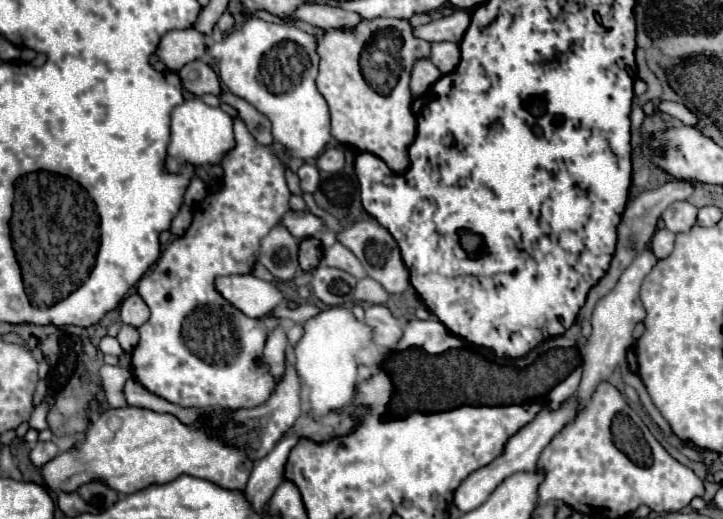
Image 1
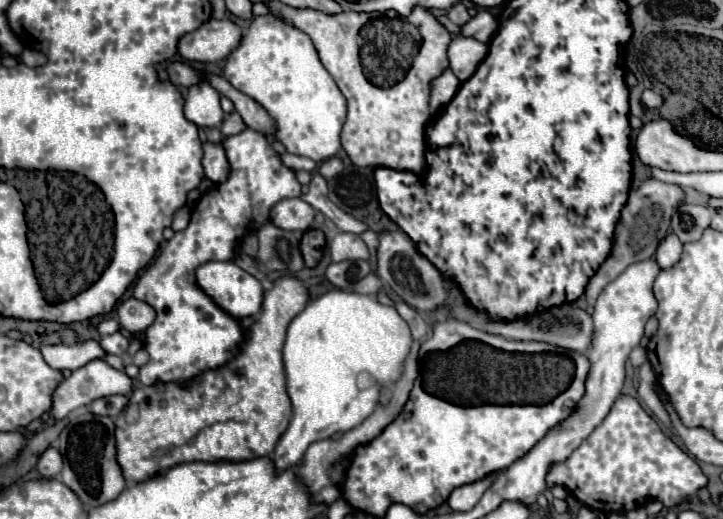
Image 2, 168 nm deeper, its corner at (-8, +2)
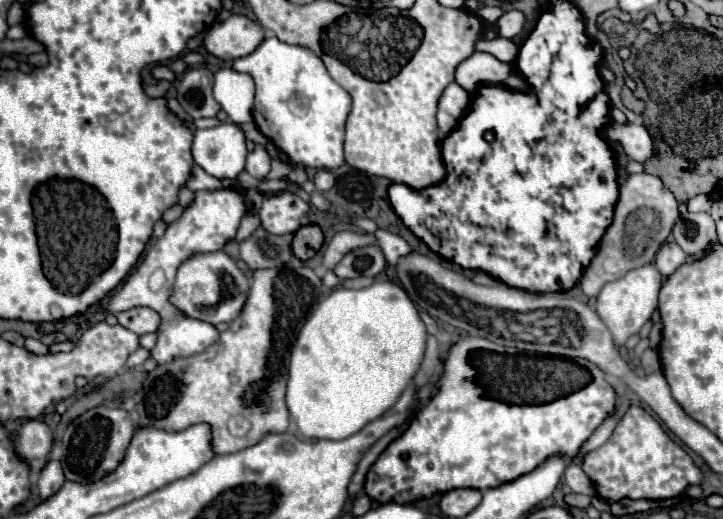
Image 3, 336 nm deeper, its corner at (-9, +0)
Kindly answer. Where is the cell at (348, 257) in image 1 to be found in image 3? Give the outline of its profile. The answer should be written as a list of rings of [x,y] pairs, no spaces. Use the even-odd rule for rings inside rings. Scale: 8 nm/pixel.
[[[343,230],[343,232],[337,232],[333,236],[333,240],[329,242],[325,254],[323,254],[323,266],[333,270],[337,266],[337,262],[351,250],[355,248],[361,248],[361,246],[367,246],[367,244],[373,244],[373,236],[369,234],[355,234],[355,232],[349,232],[349,230]]]

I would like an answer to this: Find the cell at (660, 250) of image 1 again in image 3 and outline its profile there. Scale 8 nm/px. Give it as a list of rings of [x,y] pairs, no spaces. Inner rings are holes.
[[[669,240],[669,242],[665,242],[665,244],[659,248],[659,252],[657,252],[657,256],[655,256],[655,268],[657,268],[663,276],[669,276],[669,274],[673,274],[685,260],[687,260],[687,254],[679,248],[679,244],[675,244],[673,240]]]

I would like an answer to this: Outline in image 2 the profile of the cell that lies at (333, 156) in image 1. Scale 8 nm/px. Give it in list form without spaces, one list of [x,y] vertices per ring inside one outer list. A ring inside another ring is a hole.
[[[328,158],[328,160],[324,160],[320,166],[318,166],[318,174],[320,176],[324,176],[326,180],[330,180],[330,178],[334,178],[334,176],[338,176],[342,172],[342,160],[340,158]]]

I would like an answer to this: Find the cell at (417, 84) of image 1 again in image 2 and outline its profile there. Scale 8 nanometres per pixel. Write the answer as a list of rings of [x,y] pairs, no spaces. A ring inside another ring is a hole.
[[[446,70],[440,78],[436,78],[436,80],[432,82],[430,108],[432,108],[434,114],[436,114],[438,110],[442,110],[442,106],[446,106],[446,104],[454,98],[458,86],[460,86],[460,80],[452,74],[452,70]]]

